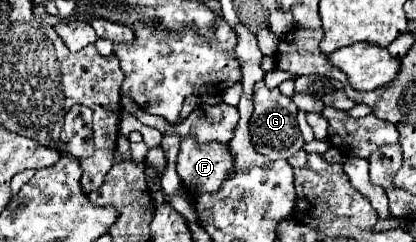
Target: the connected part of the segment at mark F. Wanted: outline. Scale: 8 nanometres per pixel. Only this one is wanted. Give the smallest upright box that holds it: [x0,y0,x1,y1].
[178,135,234,195]

